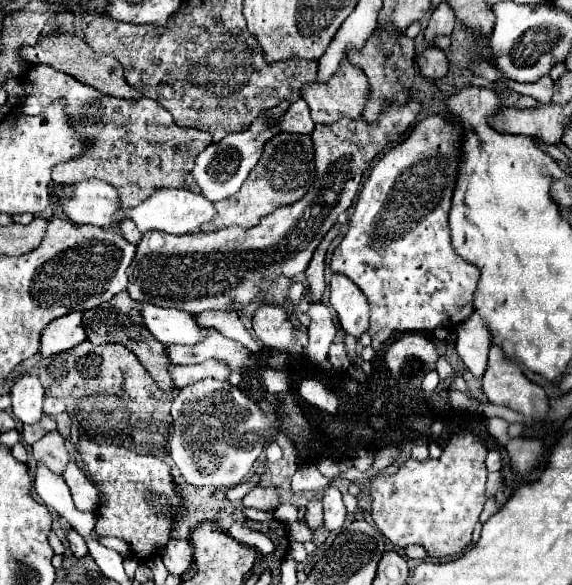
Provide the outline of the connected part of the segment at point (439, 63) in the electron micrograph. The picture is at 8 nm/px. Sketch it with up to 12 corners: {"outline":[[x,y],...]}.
{"outline":[[427,47],[417,59],[427,79],[441,79],[449,69],[447,55]]}

